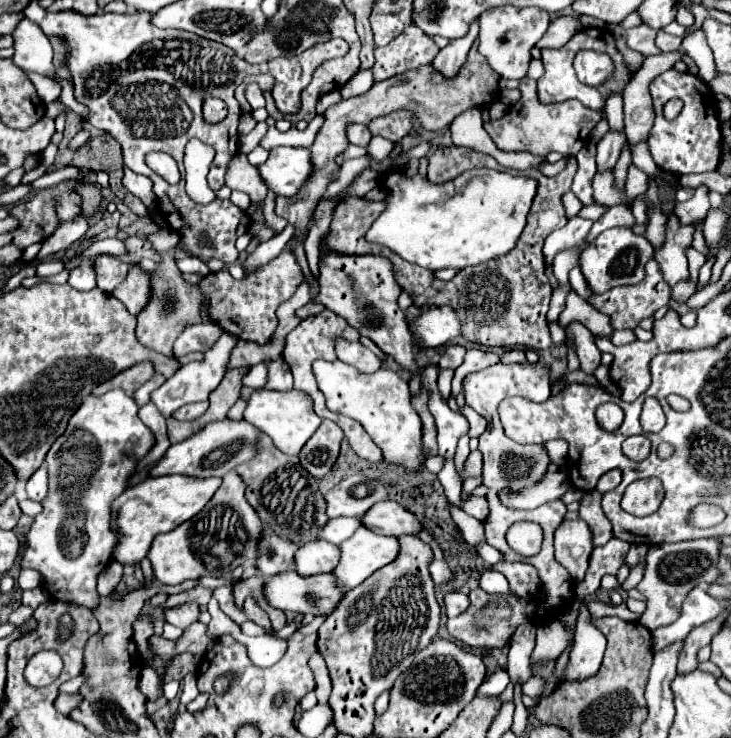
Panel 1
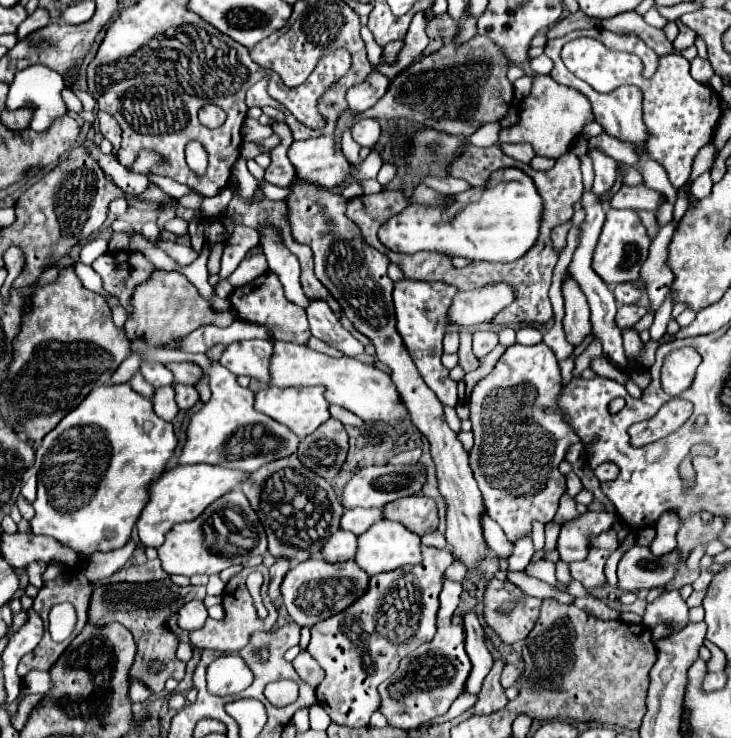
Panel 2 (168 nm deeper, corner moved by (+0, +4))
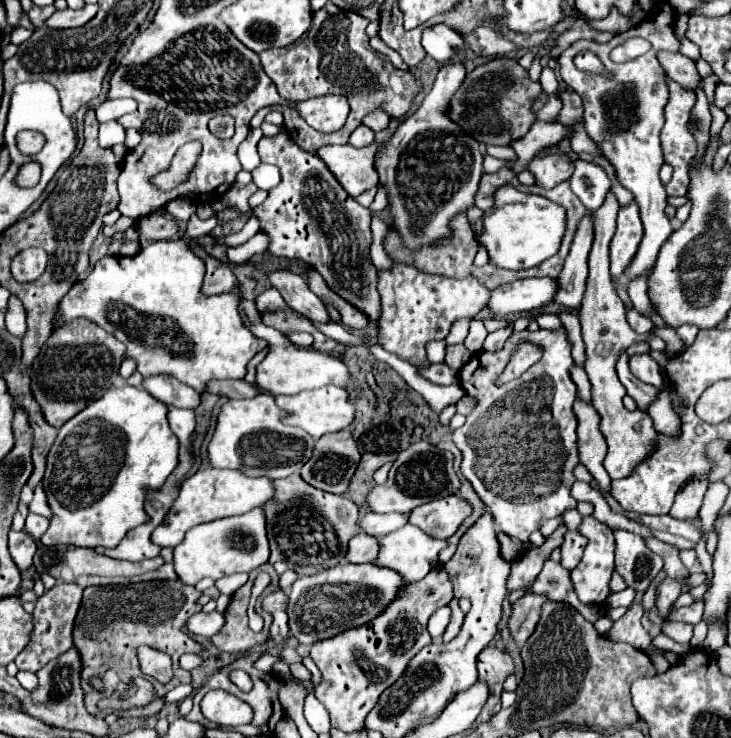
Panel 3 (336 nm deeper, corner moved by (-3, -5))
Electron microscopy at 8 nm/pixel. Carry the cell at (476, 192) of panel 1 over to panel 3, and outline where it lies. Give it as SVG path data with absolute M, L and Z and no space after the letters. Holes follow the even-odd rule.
M510 185L498 193L506 193L506 205L492 207L476 223L476 241L486 245L490 261L504 269L530 269L556 255L566 231L566 211L540 195L520 193Z

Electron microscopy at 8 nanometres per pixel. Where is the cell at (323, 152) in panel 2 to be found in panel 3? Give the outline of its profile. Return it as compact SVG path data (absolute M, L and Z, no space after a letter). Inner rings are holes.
M372 143L368 147L352 147L352 145L330 145L318 151L318 157L330 167L342 187L358 197L364 191L378 185L378 173L374 169L374 157L380 145Z

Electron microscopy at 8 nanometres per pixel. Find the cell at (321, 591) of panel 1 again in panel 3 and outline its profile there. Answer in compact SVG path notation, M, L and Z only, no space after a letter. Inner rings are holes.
M340 563L332 569L324 569L310 577L298 577L288 597L288 625L290 635L302 645L314 645L322 639L330 639L348 629L360 627L376 619L408 583L398 571L378 565L354 565Z

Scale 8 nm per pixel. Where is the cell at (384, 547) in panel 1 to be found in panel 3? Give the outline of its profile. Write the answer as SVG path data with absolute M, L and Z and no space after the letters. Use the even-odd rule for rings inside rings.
M406 525L392 535L380 539L378 565L398 571L404 579L420 581L432 567L438 565L438 553L448 547L448 541L426 535L420 527Z

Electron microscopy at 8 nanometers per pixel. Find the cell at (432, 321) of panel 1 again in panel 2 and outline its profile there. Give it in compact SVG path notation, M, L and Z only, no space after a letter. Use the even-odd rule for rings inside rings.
M495 284L471 292L457 292L447 310L447 322L451 326L465 326L465 328L485 324L511 300L513 290L507 284Z

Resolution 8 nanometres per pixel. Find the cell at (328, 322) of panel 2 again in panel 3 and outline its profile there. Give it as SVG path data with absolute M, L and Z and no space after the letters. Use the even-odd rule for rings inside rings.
M286 269L272 271L268 277L270 277L270 285L280 291L284 301L294 311L298 311L300 315L306 315L312 321L322 321L322 323L330 321L324 303L310 291L304 277Z

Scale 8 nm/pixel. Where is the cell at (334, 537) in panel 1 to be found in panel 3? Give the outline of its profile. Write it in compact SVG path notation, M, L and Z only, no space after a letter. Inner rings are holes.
M366 513L362 517L362 529L368 535L374 537L382 537L388 535L400 527L404 527L408 523L408 513Z

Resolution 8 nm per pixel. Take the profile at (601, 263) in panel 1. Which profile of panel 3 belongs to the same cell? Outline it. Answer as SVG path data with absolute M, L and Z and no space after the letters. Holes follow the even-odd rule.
M630 203L626 207L620 207L618 229L610 243L610 273L612 273L612 277L622 275L624 269L630 265L634 253L638 251L642 233L644 233L644 229L640 223L638 205Z

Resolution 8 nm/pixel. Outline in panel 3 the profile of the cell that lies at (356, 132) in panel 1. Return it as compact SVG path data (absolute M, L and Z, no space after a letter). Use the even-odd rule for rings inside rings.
M366 125L356 127L354 133L350 135L350 145L354 145L354 147L366 147L370 143L374 143L374 131Z

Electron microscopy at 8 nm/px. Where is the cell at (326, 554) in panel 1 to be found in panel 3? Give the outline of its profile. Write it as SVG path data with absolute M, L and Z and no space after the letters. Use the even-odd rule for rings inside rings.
M360 533L354 539L350 539L350 547L348 547L348 555L346 559L350 563L374 563L378 557L378 539L368 535L368 533Z

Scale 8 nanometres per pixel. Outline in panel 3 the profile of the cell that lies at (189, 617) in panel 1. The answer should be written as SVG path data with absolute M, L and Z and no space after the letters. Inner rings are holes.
M200 611L188 619L188 629L190 629L190 633L200 635L200 637L212 637L222 629L224 623L226 623L226 619L220 611L212 611L212 613Z

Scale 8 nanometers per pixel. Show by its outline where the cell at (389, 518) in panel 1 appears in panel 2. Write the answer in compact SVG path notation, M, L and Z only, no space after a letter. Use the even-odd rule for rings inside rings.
M407 496L383 506L383 518L401 522L407 530L423 536L437 530L437 506L427 496Z

